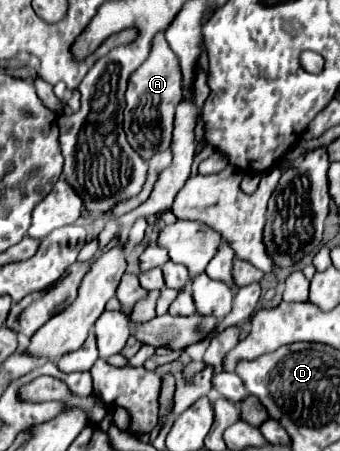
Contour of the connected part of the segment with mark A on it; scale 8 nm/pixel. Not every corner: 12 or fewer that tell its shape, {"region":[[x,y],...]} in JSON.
{"region":[[163,31],[131,73],[129,145],[145,161],[169,149],[181,67]]}

